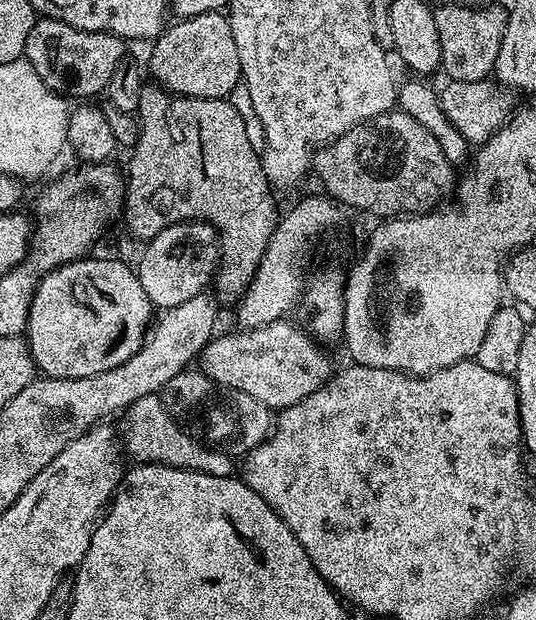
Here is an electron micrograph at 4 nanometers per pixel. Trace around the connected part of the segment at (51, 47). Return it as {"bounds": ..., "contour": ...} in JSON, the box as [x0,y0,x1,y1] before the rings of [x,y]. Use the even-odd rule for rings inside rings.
{"bounds":[24,18,127,98],"contour":[[[49,18],[35,19],[32,34],[28,34],[28,42],[24,53],[26,59],[40,74],[40,78],[53,91],[63,98],[94,98],[102,96],[108,82],[112,82],[112,74],[116,66],[127,59],[127,41],[107,32],[89,32],[76,26],[68,26],[59,20]]]}

